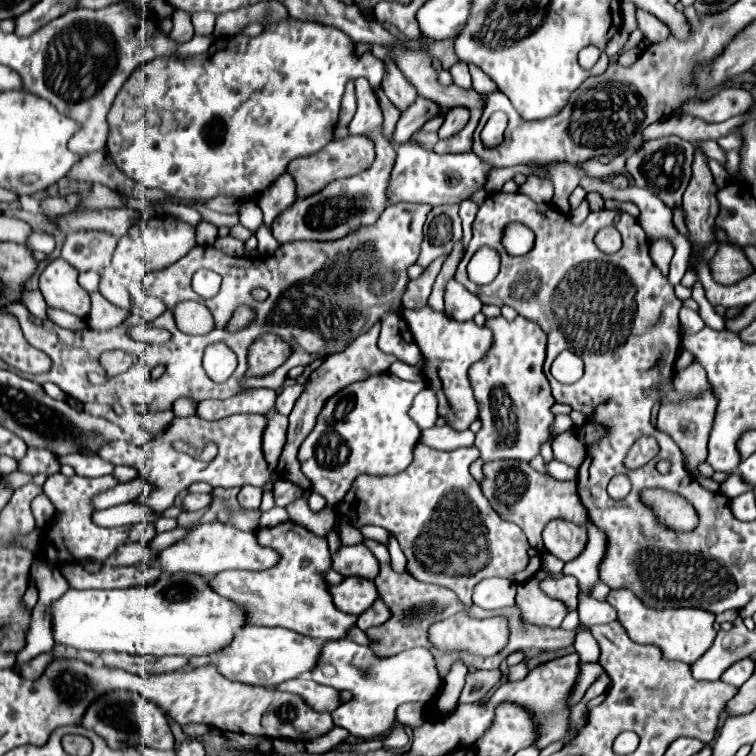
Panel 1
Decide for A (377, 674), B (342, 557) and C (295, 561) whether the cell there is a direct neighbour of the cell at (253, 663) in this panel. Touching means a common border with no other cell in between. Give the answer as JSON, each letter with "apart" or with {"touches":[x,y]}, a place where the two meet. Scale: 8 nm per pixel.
{"A":{"touches":[316,661]},"B":"apart","C":{"touches":[285,628]}}

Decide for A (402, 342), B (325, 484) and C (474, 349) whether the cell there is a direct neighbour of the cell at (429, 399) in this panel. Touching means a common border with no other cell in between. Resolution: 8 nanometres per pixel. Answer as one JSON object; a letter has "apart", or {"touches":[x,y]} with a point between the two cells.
{"A":"apart","B":{"touches":[411,406]},"C":{"touches":[437,403]}}

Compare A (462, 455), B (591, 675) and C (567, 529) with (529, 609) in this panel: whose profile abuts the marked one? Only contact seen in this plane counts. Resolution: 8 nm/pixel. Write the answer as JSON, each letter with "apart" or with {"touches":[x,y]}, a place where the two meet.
{"A":{"touches":[525,580]},"B":"apart","C":"apart"}

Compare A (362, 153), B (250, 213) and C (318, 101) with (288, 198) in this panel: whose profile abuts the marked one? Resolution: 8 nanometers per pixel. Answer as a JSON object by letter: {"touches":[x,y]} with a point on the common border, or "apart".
{"A":{"touches":[294,185]},"B":{"touches":[260,209]},"C":{"touches":[270,186]}}

